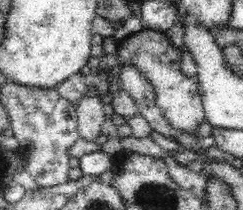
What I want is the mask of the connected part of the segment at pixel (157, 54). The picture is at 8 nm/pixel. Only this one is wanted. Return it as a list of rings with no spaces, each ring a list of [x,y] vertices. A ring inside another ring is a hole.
[[[141,30],[137,34],[131,34],[118,43],[119,64],[133,64],[145,74],[149,84],[153,84],[154,103],[161,108],[163,117],[169,125],[181,131],[197,137],[197,129],[205,119],[205,112],[199,86],[195,76],[187,76],[181,70],[182,57],[180,48],[176,48],[166,33],[158,33],[155,30]]]

